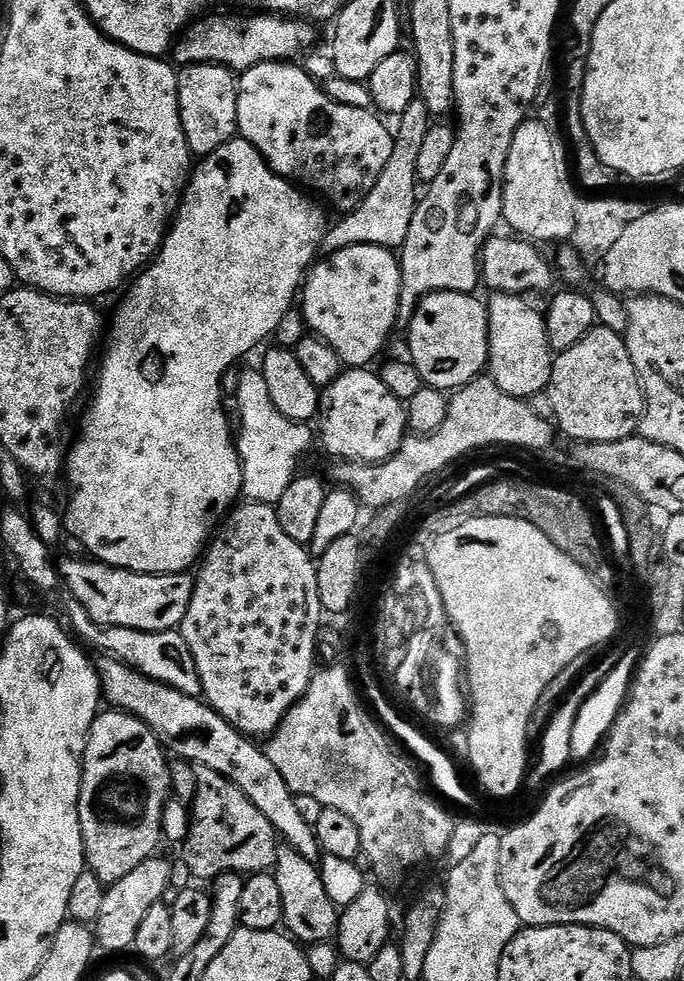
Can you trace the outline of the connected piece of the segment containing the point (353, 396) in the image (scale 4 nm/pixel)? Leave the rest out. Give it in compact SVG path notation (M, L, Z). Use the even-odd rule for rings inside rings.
M348 368L320 393L318 440L340 462L380 464L389 460L409 435L405 401L386 390L382 378L368 368Z

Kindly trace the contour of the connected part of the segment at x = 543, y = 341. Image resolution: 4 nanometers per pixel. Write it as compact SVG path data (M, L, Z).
M498 292L487 297L488 305L488 366L487 375L496 383L498 390L514 398L527 401L534 394L545 391L550 382L554 353L546 338L546 322L541 309L531 308L525 297L510 292Z

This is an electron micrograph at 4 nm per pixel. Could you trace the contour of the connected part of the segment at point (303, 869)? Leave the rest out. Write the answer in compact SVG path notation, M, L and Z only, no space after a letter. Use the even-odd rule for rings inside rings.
M280 846L276 849L274 875L282 893L283 927L304 946L331 941L338 932L341 909L330 902L330 894L326 894L326 886L322 886L317 861L302 858L298 850Z

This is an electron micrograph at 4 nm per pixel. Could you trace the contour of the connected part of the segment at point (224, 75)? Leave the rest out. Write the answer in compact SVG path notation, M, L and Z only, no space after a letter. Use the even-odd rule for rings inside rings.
M220 64L183 65L179 78L179 110L183 132L193 155L198 158L213 153L226 142L235 139L237 126L238 80L235 73Z

